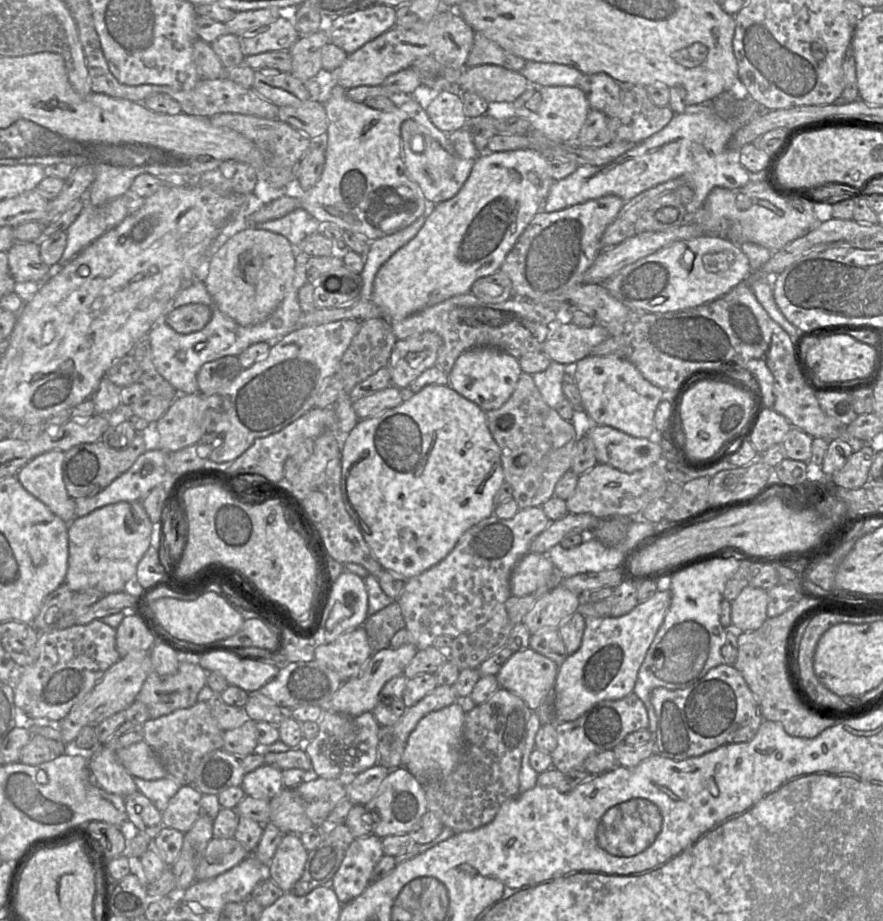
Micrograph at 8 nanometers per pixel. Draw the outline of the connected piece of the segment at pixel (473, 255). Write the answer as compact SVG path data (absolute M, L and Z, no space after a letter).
M535 150L480 153L460 191L453 198L432 205L416 236L378 270L371 301L380 309L380 318L389 322L404 320L451 297L469 293L476 280L498 271L518 238L542 210L553 182L549 159Z

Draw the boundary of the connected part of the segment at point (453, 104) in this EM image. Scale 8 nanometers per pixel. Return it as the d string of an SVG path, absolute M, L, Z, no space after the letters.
M455 89L439 91L425 111L431 122L447 134L466 127L468 122L461 93Z

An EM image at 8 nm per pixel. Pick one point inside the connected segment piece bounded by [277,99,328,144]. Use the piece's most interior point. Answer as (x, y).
(310, 118)

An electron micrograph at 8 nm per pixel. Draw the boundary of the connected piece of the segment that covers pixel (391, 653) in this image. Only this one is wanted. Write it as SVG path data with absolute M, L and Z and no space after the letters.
M406 643L397 649L388 647L378 652L373 652L358 676L343 681L332 696L328 707L336 712L352 716L358 716L364 712L372 712L380 699L382 687L393 677L403 674L417 651L418 649L414 644Z

